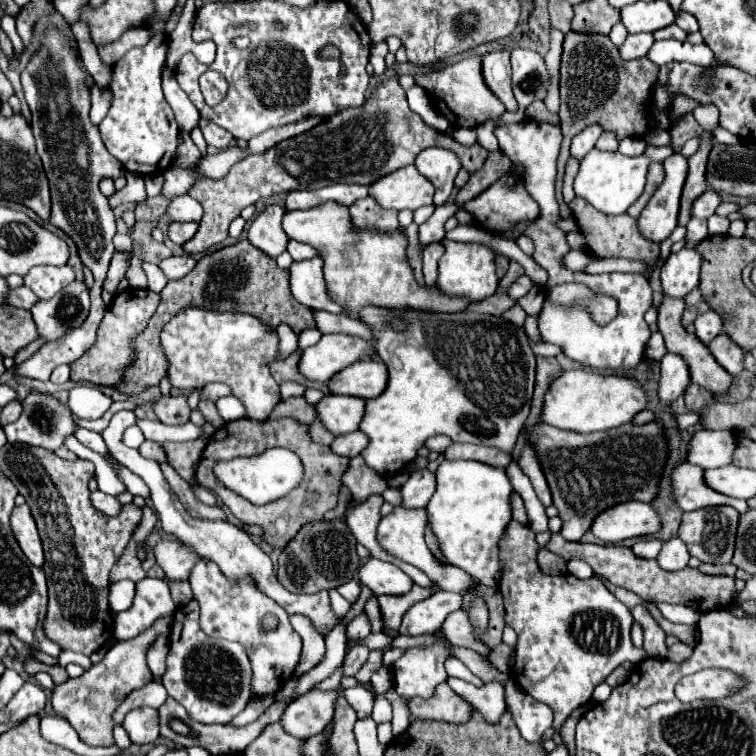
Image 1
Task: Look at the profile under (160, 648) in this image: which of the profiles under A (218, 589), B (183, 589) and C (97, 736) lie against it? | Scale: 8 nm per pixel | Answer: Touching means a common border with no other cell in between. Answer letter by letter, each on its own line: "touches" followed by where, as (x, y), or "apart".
A: apart
B: apart
C: touches (147, 652)

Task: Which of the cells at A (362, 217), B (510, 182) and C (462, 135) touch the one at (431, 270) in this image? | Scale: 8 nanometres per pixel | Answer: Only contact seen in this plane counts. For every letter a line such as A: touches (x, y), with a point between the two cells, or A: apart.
A: apart
B: apart
C: apart

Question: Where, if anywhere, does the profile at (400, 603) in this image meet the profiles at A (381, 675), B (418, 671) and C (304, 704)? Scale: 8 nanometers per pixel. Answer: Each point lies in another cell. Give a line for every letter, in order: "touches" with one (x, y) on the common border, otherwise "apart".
A: apart
B: apart
C: apart

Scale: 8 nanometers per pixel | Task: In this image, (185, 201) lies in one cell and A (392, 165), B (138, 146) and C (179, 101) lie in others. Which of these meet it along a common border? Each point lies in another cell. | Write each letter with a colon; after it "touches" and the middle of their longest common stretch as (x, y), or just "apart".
A: touches (199, 203)
B: apart
C: apart

